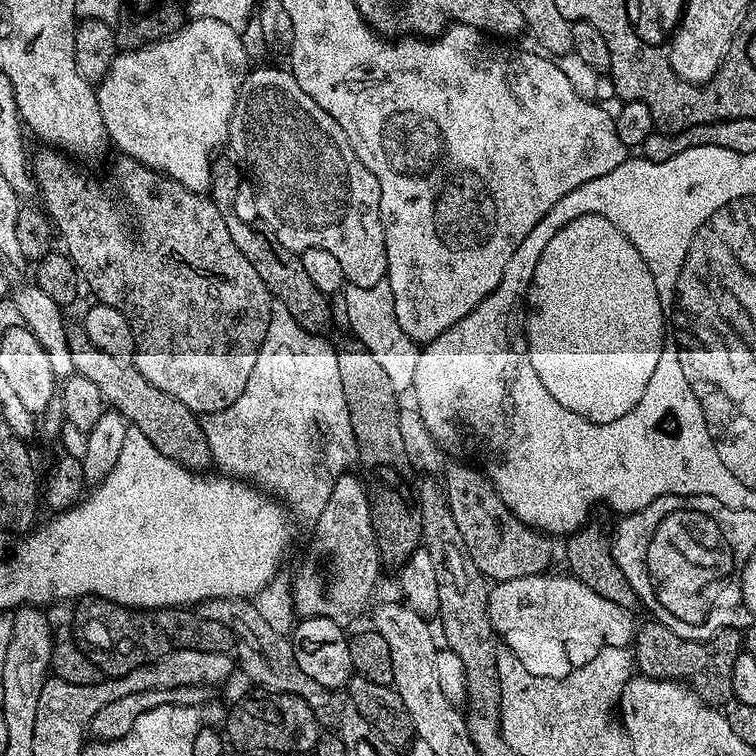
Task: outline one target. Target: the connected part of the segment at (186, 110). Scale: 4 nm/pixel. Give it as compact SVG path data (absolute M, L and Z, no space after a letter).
M197 16L165 40L150 42L133 52L121 51L112 59L106 78L102 78L96 88L98 110L102 110L107 139L111 143L113 140L123 155L161 172L186 186L186 190L207 193L212 182L214 153L225 147L240 87L250 71L244 39L241 33L230 30L226 22Z

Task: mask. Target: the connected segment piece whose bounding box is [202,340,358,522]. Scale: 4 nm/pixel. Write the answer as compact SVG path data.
M264 340L262 346L258 350L258 362L254 362L254 370L250 374L250 378L246 382L246 390L242 390L242 394L238 394L238 398L234 402L234 406L230 406L224 412L209 412L203 417L202 425L204 428L204 437L210 446L210 454L212 455L212 464L215 465L221 473L227 474L233 478L239 478L251 482L255 487L279 498L297 517L305 516L308 522L315 521L316 517L322 514L322 510L326 506L326 502L330 498L330 494L334 490L334 486L338 482L338 478L345 475L349 471L348 468L357 463L356 455L356 439L354 438L354 430L350 426L350 410L346 406L346 394L341 394L338 398L328 398L328 382L334 376L312 376L310 370L300 370L300 366L304 366L302 360L296 360L294 356L278 356L278 350L274 350L274 346L270 346L270 340Z

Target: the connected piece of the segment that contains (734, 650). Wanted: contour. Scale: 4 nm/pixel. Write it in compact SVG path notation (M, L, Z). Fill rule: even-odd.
M655 622L641 623L634 637L634 664L652 680L683 682L709 706L723 706L733 699L734 658L742 651L742 636L735 628L721 628L709 640L687 640Z

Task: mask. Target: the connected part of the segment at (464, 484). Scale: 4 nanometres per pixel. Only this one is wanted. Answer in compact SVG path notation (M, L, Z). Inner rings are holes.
M446 464L443 465L442 487L448 498L450 514L454 514L454 522L462 533L462 542L466 542L466 550L482 575L489 581L499 582L545 573L552 562L553 541L545 533L528 528L519 520L508 509L506 502L502 502L491 479L479 467Z

